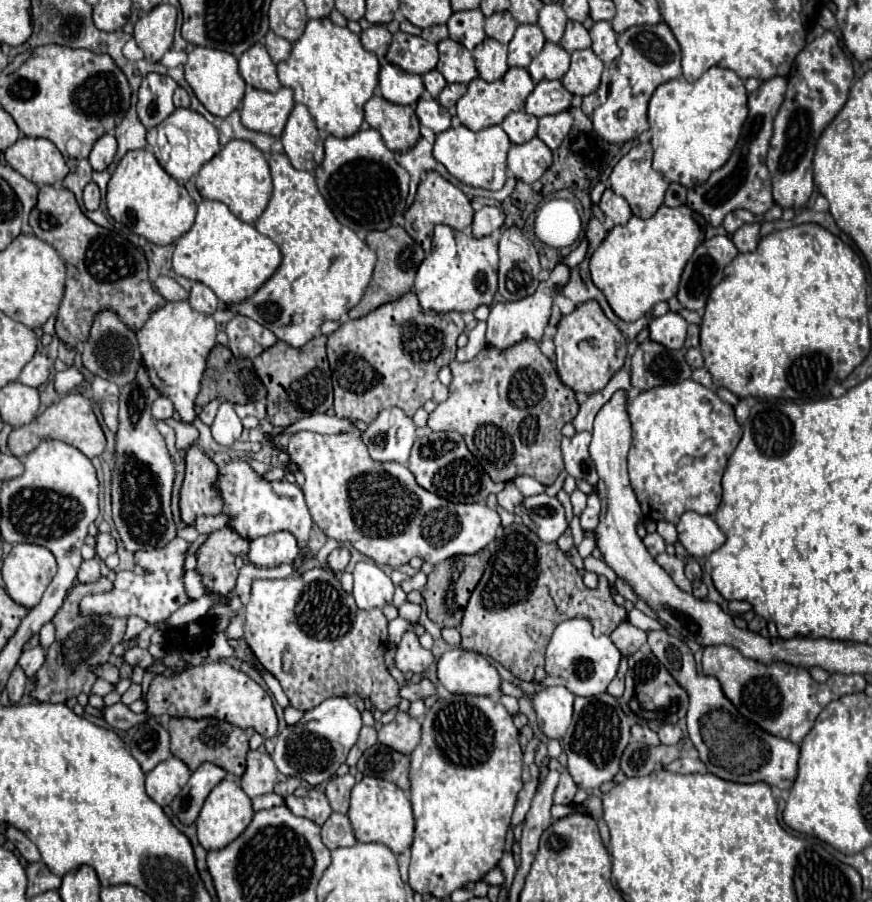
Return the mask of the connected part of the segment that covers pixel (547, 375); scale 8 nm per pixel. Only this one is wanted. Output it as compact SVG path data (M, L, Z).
M523 339L505 351L497 351L495 347L485 347L471 361L451 361L453 381L449 385L449 399L439 403L435 411L429 415L429 427L433 431L457 431L463 435L469 451L479 459L483 469L489 473L493 481L513 481L519 475L529 475L541 481L543 485L551 485L557 475L563 471L561 457L561 427L579 411L579 403L575 401L575 393L561 383L551 361L539 351L539 345L533 339Z

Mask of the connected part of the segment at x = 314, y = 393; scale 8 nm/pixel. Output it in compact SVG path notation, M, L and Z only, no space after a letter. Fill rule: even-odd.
M319 335L303 347L291 347L283 341L277 341L273 347L265 349L253 359L255 373L267 389L267 417L275 427L287 427L297 419L309 417L313 413L325 413L333 407L333 385L331 369L325 355L327 337Z

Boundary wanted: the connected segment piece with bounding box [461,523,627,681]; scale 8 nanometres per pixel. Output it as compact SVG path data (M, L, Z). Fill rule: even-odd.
M519 523L501 529L485 573L465 607L461 647L495 659L523 681L533 681L535 669L543 665L547 643L565 617L587 617L593 621L593 627L597 627L597 635L609 635L627 619L627 611L613 603L607 579L599 579L597 589L587 589L557 543L543 543L533 531ZM551 583L553 597L549 593ZM553 601L561 601L561 609ZM579 601L585 601L583 607Z

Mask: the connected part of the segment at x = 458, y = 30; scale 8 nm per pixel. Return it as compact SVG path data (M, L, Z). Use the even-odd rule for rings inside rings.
M479 9L457 11L447 21L449 37L453 41L465 45L467 49L473 49L475 45L479 45L485 39L483 25L485 25L485 17L483 17L483 13Z

